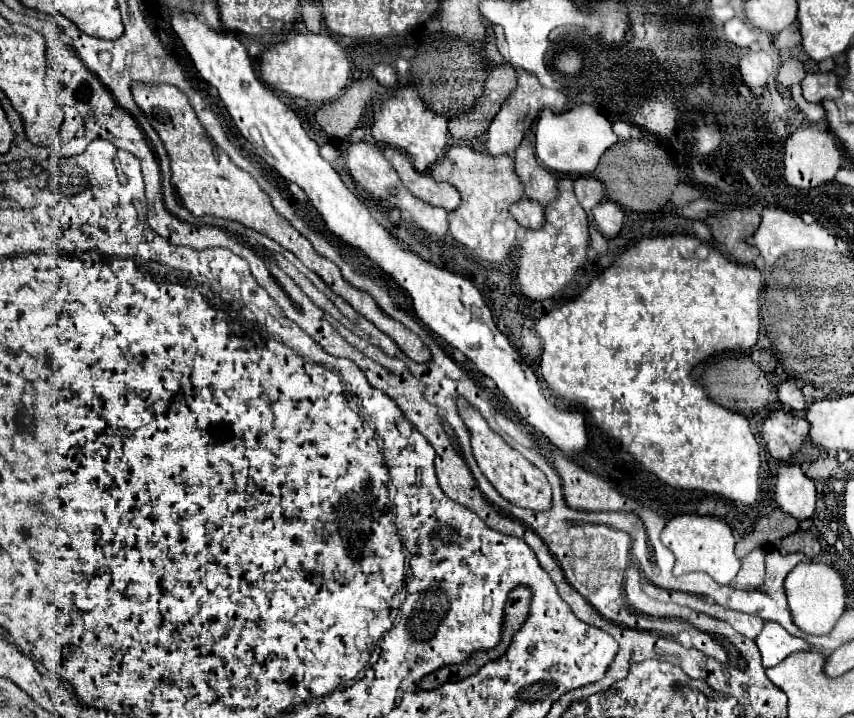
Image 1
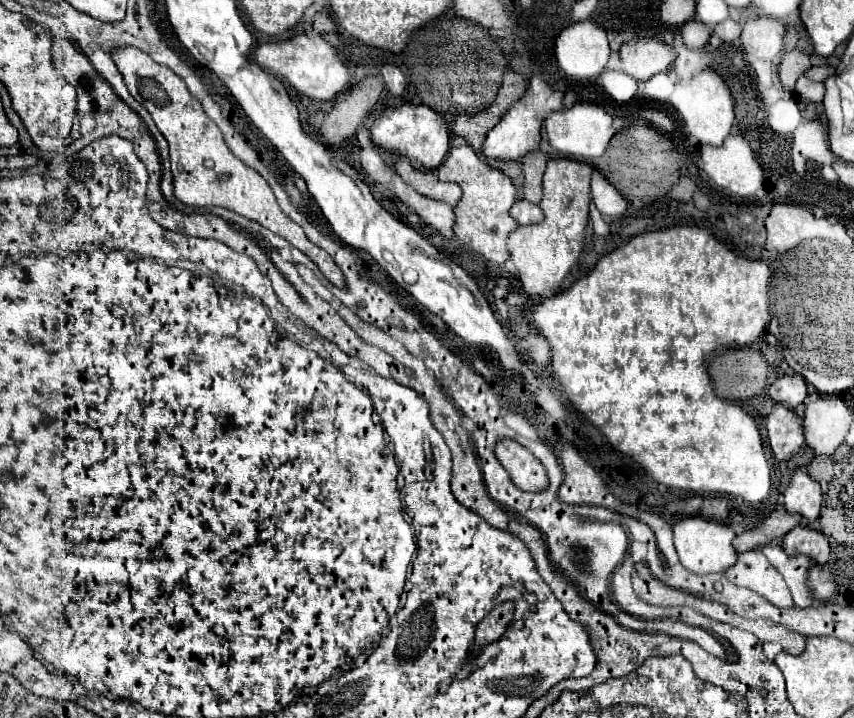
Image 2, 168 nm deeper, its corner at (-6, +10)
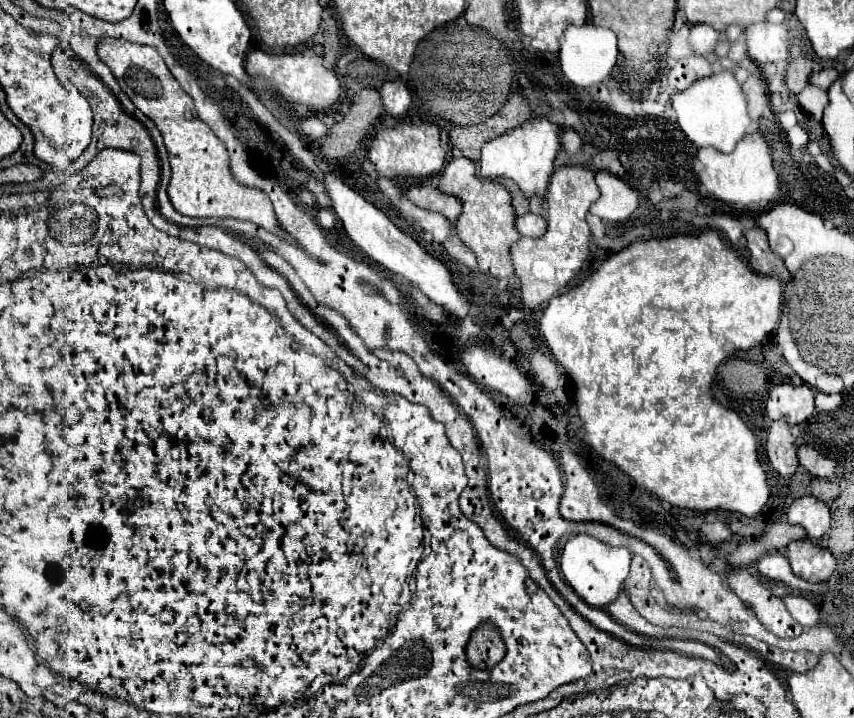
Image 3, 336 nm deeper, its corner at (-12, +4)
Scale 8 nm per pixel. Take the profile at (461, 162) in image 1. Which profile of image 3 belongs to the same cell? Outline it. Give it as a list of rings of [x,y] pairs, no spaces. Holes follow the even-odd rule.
[[[456,157],[446,165],[446,169],[440,175],[438,189],[462,201],[462,215],[456,221],[456,233],[460,241],[476,253],[478,269],[494,277],[514,275],[514,267],[510,259],[510,245],[520,239],[520,233],[514,227],[516,213],[512,207],[510,191],[494,179],[480,177],[476,173],[474,163],[466,157]]]

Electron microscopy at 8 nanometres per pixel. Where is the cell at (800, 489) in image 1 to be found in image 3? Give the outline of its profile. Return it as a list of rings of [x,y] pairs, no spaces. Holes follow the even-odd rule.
[[[804,495],[794,499],[794,503],[788,507],[788,523],[802,525],[808,537],[816,541],[830,529],[832,517],[824,501],[818,501],[812,495]]]

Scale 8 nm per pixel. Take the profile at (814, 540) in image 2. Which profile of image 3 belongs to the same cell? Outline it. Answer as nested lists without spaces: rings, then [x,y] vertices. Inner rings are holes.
[[[812,539],[792,541],[788,545],[788,559],[794,575],[810,583],[826,581],[836,569],[834,555]]]

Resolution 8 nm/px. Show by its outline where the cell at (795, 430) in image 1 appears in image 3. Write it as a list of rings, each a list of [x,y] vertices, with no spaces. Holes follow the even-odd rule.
[[[782,417],[778,421],[772,421],[768,429],[768,441],[766,441],[766,453],[770,465],[782,475],[790,477],[798,467],[798,455],[796,455],[796,437],[792,435],[792,427]]]

